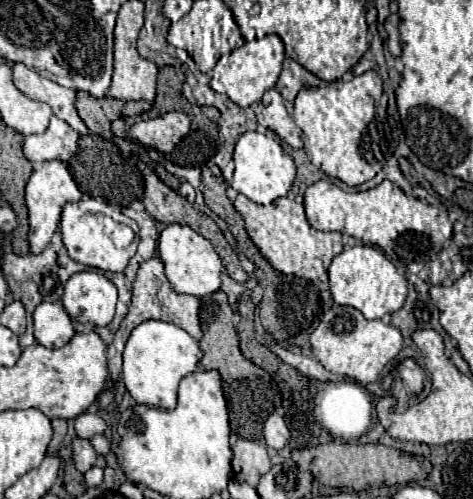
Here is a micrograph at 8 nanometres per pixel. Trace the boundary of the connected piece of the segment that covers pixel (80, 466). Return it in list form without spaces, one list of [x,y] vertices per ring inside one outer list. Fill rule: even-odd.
[[[75,438],[73,440],[73,460],[75,460],[75,468],[79,472],[87,472],[89,468],[95,466],[97,452],[91,446],[89,440],[83,440],[83,438]]]

